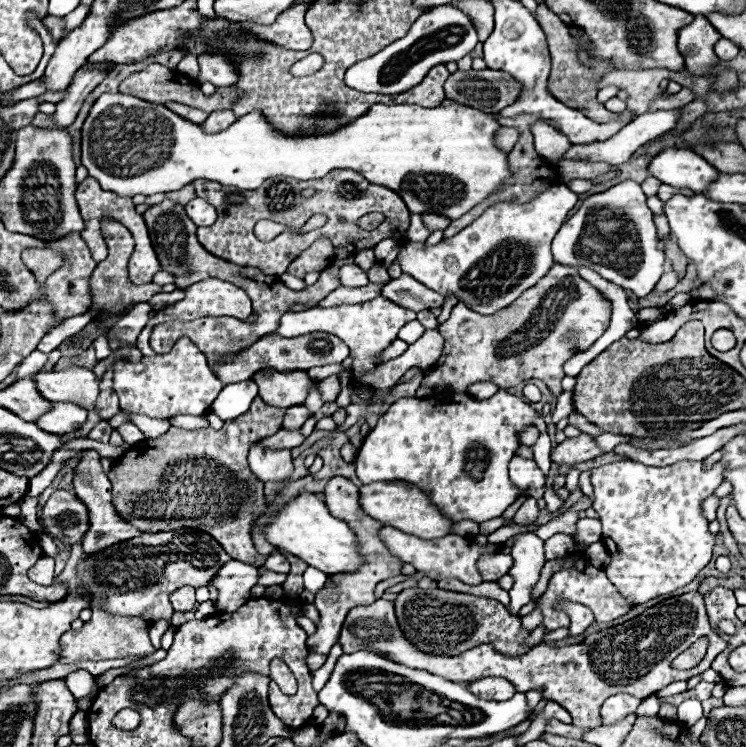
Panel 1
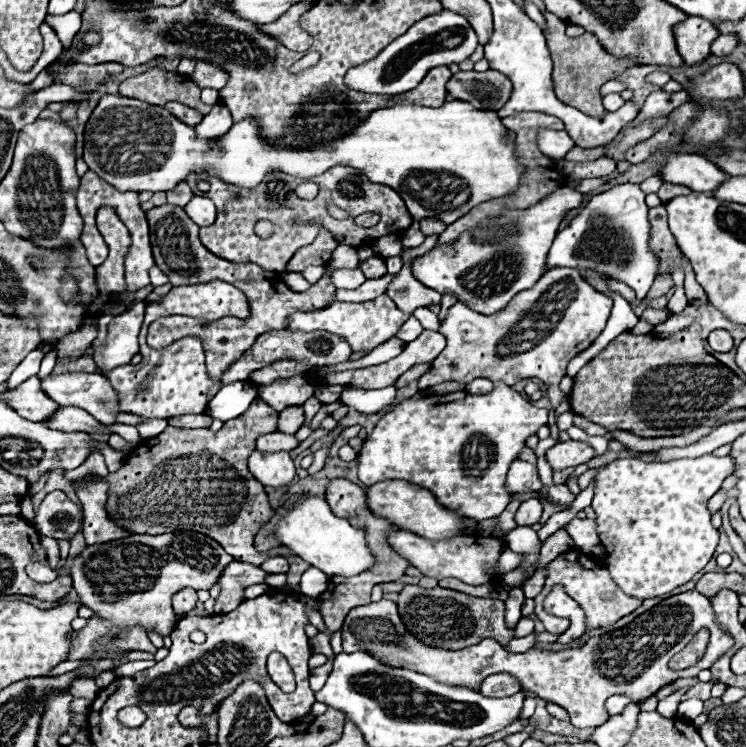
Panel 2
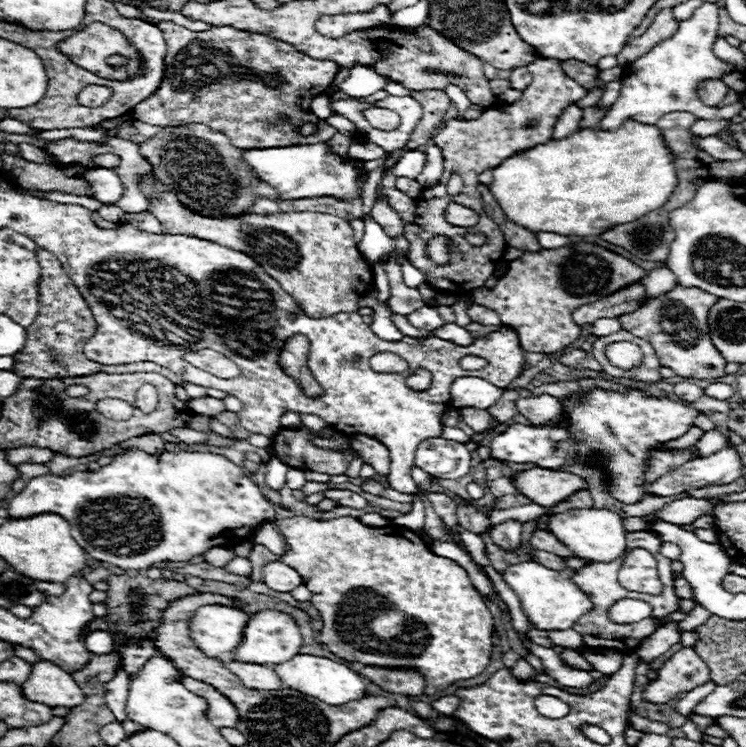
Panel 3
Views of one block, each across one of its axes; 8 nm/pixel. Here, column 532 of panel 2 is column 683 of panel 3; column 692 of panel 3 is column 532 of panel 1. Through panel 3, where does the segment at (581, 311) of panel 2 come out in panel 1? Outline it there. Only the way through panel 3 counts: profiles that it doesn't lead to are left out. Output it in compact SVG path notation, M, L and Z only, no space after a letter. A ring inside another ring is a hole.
M554 264L548 276L544 276L534 288L528 288L508 308L492 316L482 316L478 312L472 312L470 308L458 302L452 308L450 318L437 328L446 340L444 352L434 364L432 374L424 376L422 384L424 386L450 386L456 394L464 394L466 388L476 382L492 382L498 388L512 388L524 380L540 378L550 386L554 396L558 396L562 392L560 382L566 376L562 370L564 362L576 352L590 348L604 334L604 328L608 328L608 324L610 324L610 304L594 302L594 288L578 276L578 270L574 266ZM570 330L574 330L576 338L564 342L562 336Z

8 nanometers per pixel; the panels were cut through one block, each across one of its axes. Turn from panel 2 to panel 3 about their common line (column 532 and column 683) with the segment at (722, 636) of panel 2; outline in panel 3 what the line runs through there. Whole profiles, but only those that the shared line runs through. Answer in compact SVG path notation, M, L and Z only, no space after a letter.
M692 646L676 652L660 670L658 678L644 686L644 700L654 704L668 704L678 694L694 690L698 684L710 680L710 668L694 652Z

